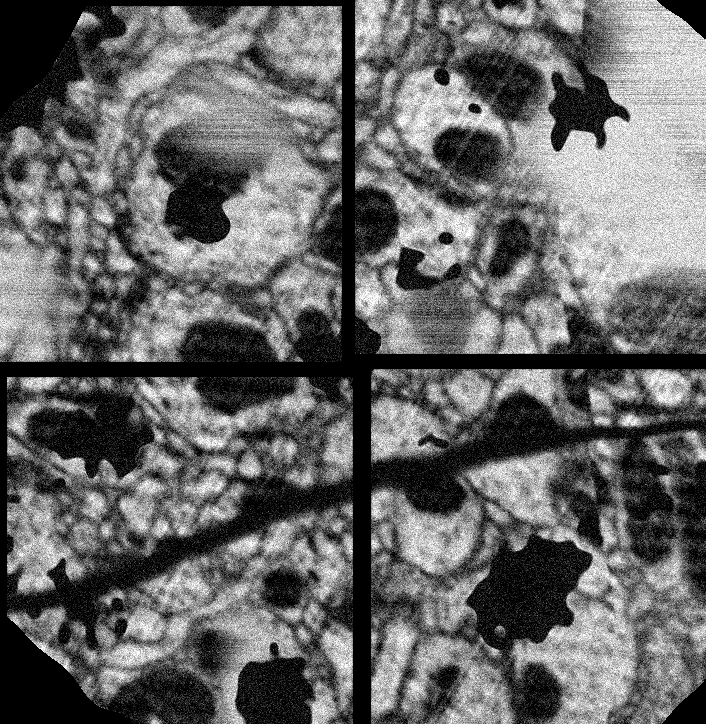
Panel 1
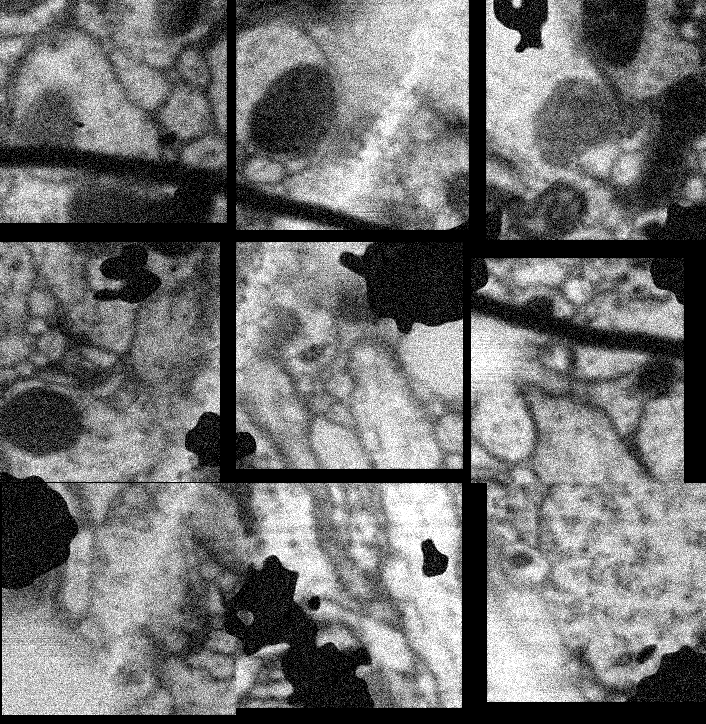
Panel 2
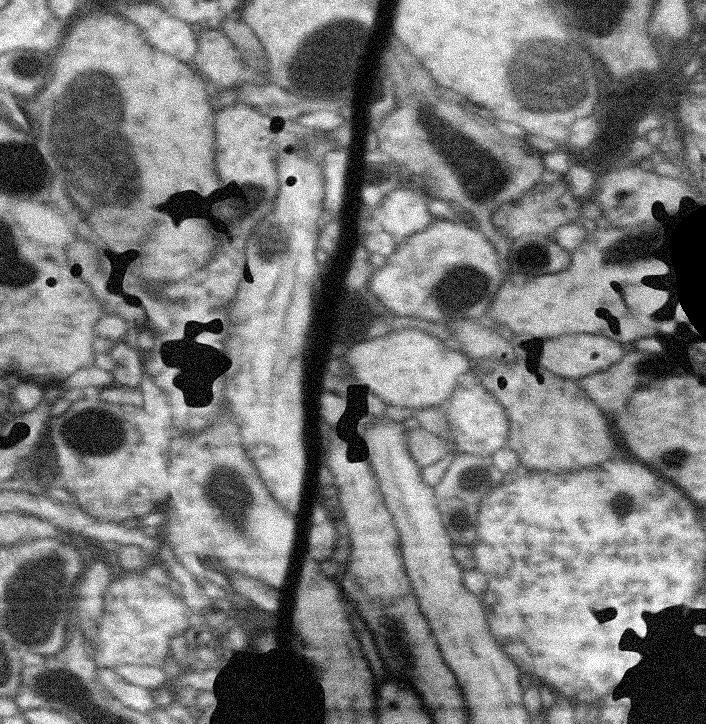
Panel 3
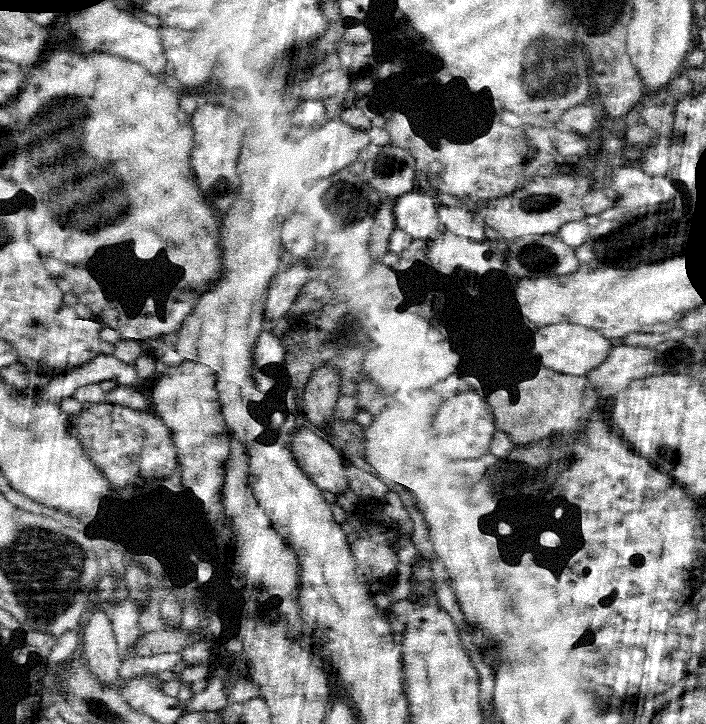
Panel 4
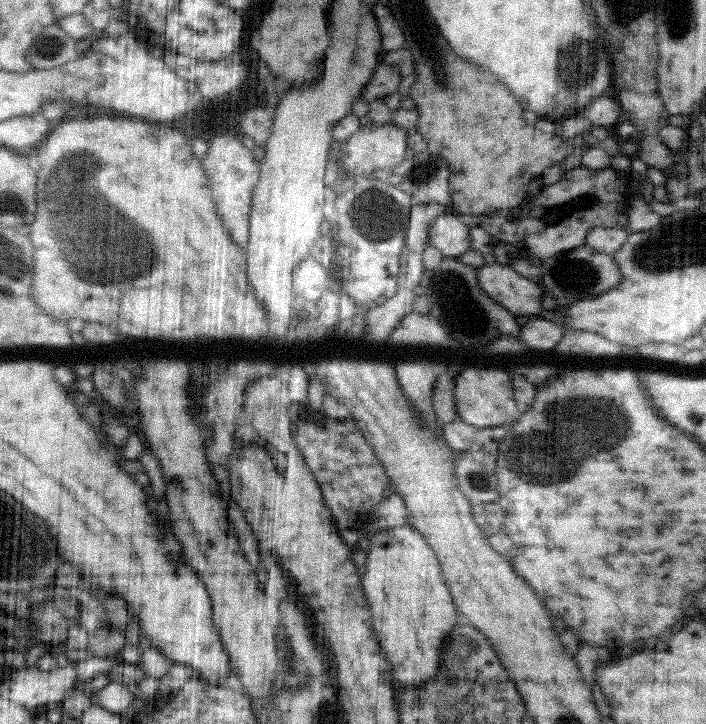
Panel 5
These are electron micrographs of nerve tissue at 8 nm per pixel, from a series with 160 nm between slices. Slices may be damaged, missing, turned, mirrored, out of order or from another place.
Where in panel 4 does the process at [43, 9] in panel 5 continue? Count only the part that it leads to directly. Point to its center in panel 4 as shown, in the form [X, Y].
[2, 25]

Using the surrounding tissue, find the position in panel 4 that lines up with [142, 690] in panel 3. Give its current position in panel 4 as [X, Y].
[148, 687]

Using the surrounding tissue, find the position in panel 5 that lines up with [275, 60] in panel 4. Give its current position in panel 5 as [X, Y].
[300, 120]

